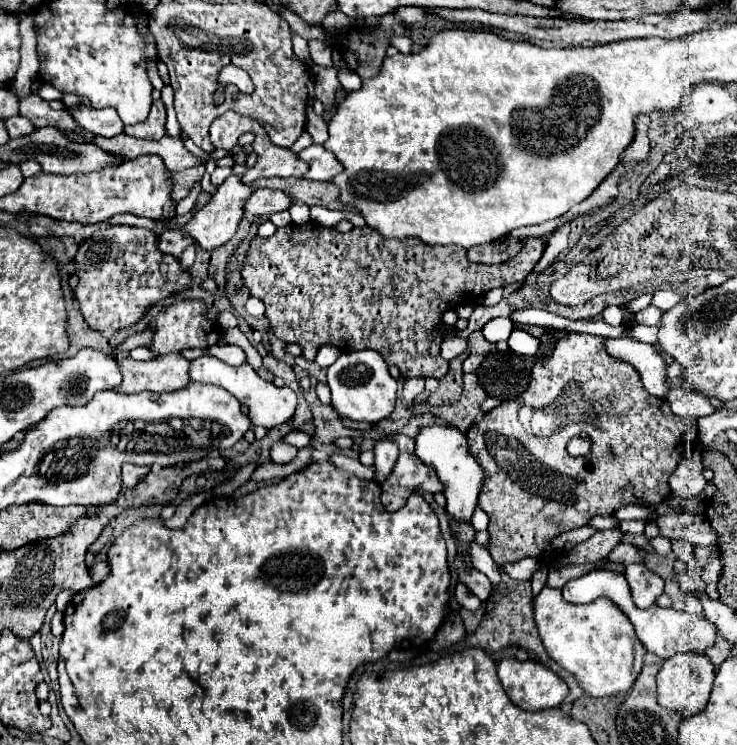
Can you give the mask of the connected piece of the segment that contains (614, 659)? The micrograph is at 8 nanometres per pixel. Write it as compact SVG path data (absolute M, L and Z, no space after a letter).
M544 587L540 595L532 599L532 607L548 655L566 671L574 673L588 695L610 697L630 691L642 671L642 657L646 651L618 605L612 605L606 597L590 601L588 605L572 605L564 601L560 589Z

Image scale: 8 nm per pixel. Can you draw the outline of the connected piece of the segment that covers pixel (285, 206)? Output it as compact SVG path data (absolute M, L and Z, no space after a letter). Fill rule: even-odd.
M256 189L252 197L248 199L244 211L246 219L252 221L254 217L270 217L278 211L288 211L294 201L284 193L276 189Z

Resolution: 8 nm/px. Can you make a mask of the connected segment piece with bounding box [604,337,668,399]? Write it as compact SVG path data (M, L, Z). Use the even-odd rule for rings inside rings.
M620 337L620 339L604 339L604 349L610 357L624 361L636 369L636 373L642 379L644 389L658 397L664 399L668 393L666 385L666 363L662 355L656 351L656 347L648 343L634 341L630 337Z

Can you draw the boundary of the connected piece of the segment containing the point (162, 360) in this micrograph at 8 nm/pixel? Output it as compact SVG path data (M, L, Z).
M166 353L144 363L134 359L124 359L120 363L124 381L116 387L116 391L118 393L140 393L140 391L170 393L176 389L184 389L184 385L190 383L188 369L190 369L190 361L184 359L180 353Z

